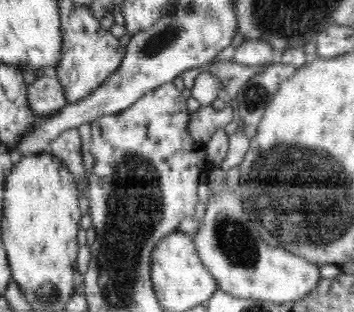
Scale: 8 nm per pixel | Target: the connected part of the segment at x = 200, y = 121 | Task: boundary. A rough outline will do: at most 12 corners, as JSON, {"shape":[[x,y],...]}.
{"shape":[[201,106],[190,114],[188,131],[206,144],[217,128],[235,120],[223,109]]}

